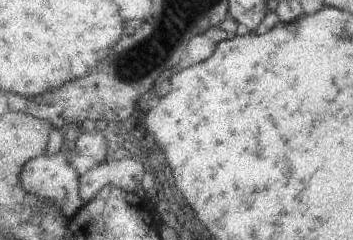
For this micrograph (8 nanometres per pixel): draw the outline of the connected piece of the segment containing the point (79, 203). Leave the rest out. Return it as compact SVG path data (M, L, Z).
M59 151L31 159L21 173L21 184L29 194L60 201L68 219L86 205L80 197L80 177L65 152Z

